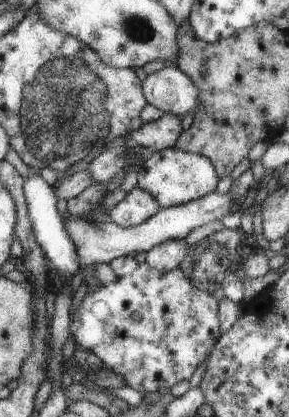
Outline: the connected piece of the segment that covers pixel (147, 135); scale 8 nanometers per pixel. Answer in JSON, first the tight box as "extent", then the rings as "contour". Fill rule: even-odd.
{"extent":[132,114,182,151],"contour":[[[165,114],[161,119],[134,130],[133,136],[132,144],[139,147],[158,151],[174,148],[182,136],[181,119],[177,115]]]}

